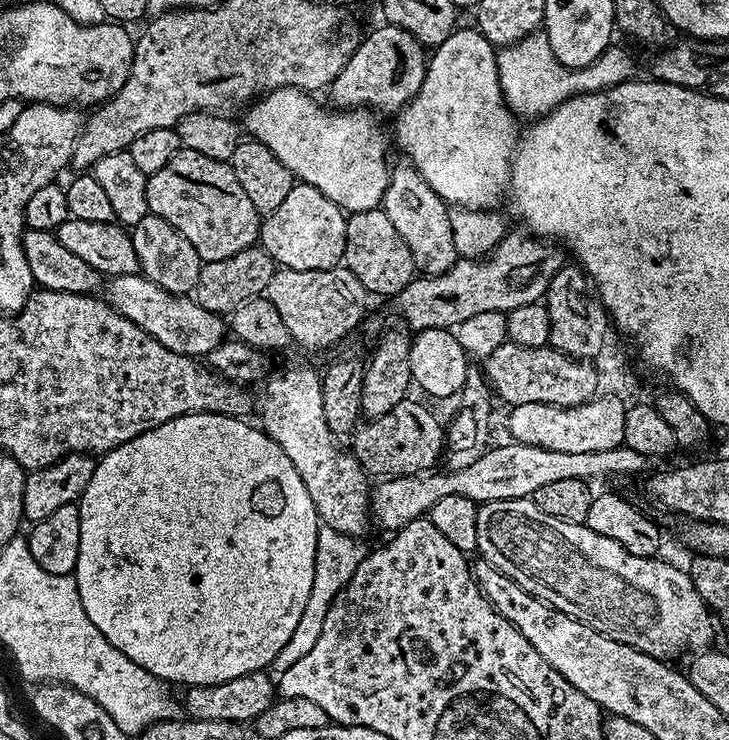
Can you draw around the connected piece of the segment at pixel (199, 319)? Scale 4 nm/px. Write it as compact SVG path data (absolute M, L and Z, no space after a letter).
M140 274L113 276L107 281L106 292L107 288L106 299L110 307L130 318L134 326L146 330L150 338L162 342L166 350L174 350L174 354L204 358L210 350L214 350L214 346L226 339L225 317L206 310L191 295L176 296L173 292L162 290L162 286L145 280Z

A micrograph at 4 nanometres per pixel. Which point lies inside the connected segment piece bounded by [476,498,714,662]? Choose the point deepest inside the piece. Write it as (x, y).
(641, 601)

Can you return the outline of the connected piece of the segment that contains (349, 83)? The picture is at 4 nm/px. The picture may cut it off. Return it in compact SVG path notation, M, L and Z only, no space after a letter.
M385 23L365 35L354 54L342 66L342 74L330 85L331 103L340 110L371 110L373 113L399 113L400 109L412 102L414 94L424 81L428 69L428 56L423 44L406 30Z

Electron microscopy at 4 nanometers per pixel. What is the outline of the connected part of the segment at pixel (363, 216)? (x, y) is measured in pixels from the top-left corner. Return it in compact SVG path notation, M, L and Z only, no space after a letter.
M383 207L353 212L348 216L346 250L342 264L343 267L350 270L350 274L354 274L354 278L358 278L358 282L362 282L362 286L373 297L388 296L388 298L395 298L417 275L414 258L410 258L410 246L406 246L406 242L402 242L402 237L398 234L398 230L394 230L390 218L386 218Z

